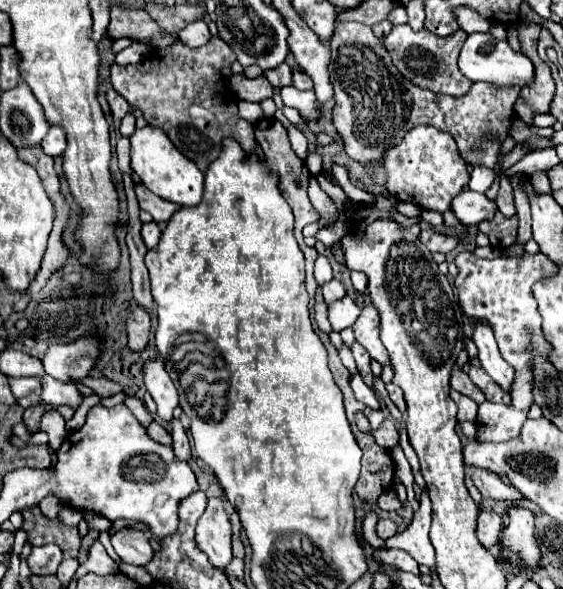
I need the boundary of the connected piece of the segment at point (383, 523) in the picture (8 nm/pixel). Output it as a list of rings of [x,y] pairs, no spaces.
[[[380,519],[378,521],[378,535],[382,537],[382,539],[388,539],[388,537],[394,537],[396,535],[396,523],[394,521],[390,521],[390,519]]]

